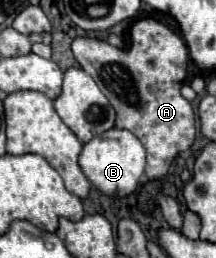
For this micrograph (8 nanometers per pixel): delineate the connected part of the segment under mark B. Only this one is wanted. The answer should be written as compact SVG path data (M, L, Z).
M108 129L106 133L100 133L98 137L92 137L88 143L84 143L82 153L78 157L78 165L88 177L88 181L98 187L104 195L120 193L120 195L130 195L138 187L138 179L144 173L146 165L146 149L134 137L134 133L126 129Z

